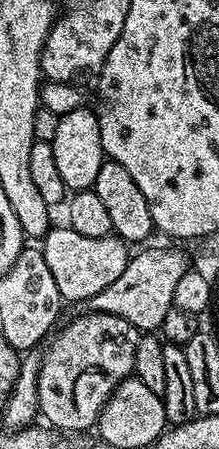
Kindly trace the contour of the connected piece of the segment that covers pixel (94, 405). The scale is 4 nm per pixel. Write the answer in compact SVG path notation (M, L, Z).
M83 311L80 317L73 318L67 326L65 325L50 338L46 346L47 354L44 352L39 362L37 375L39 411L42 420L47 420L48 422L44 422L52 430L64 429L67 433L83 433L86 429L94 430L98 426L101 411L113 395L116 385L134 374L133 354L137 351L141 333L129 323L125 323L125 319L117 319L117 315L90 311Z

